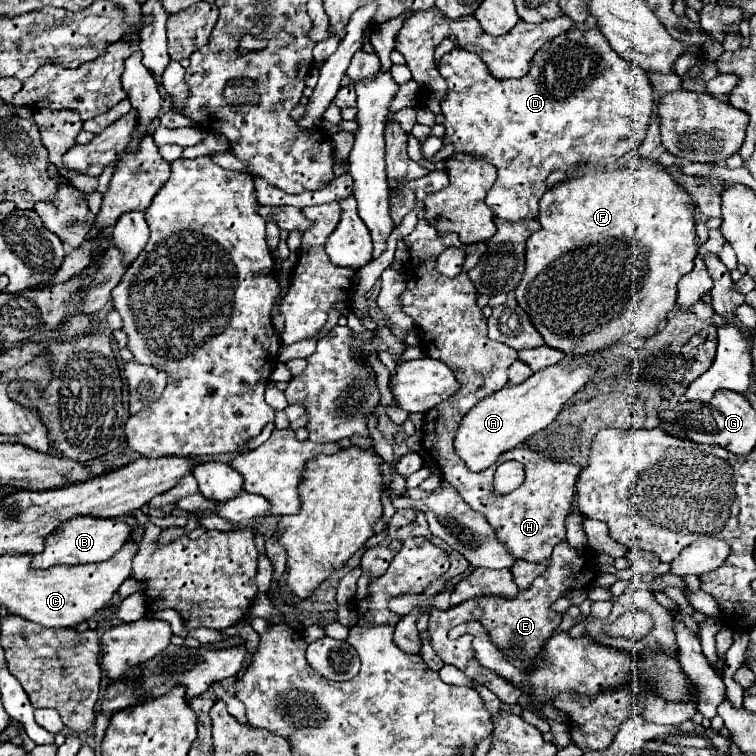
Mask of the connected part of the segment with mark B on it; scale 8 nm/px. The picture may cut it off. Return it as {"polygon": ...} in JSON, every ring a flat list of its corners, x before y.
{"polygon":[[75,517,69,519,63,525,63,531,59,535,51,535,47,541,47,549,43,553,33,555,33,567,45,569,51,565,67,563,67,565,83,565,83,563,97,563,97,561,107,561,113,557,117,549,121,549,127,541,131,541,133,533,131,527,123,519,103,519,103,517]]}

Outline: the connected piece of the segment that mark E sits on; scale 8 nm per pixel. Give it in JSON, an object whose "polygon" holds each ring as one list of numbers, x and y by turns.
{"polygon":[[561,541,551,555,551,565,547,567,547,571,543,575,539,575,529,589,519,591,517,597,507,599,501,595,481,595,481,597,473,597,469,601,463,601,459,605,453,605,445,611,441,609,433,609,429,613,429,635,431,635,431,647,435,649,435,653,443,659,443,663,455,665,457,669,461,669,467,677,483,683,485,687,489,687,503,703,515,703,521,697,521,691,515,691,515,687,511,687,511,683,499,679,499,675,491,673,491,671,483,671,483,667,479,667,479,663,475,663,474,650,472,649,472,636,464,635,456,640,447,637,449,629,453,629,459,623,465,621,479,621,483,623,483,627,489,631,489,635,493,635,493,643,503,649,503,653,511,659,515,657,511,653,511,649,521,647,523,653,521,657,527,657,527,667,531,667,531,663,535,661,535,655,539,655,541,645,545,643,545,639,549,639,549,635,559,627,561,617,551,609,551,605,559,599,565,597,567,593,575,589,585,589,589,587,597,577,597,559,595,559,595,551,581,547,575,549,571,547,567,541]]}

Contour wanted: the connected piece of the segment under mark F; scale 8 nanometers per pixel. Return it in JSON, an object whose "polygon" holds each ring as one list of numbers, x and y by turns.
{"polygon":[[639,159,633,163,633,167,615,167,615,169,601,169,597,163,581,163,577,165,571,175,553,185,541,199,541,213,539,213,539,223,541,229,535,231,527,239,527,249,525,249,525,271,523,279,515,289,517,303,525,309,525,313,531,317,531,323,535,329,543,335,545,345,555,347,563,353,593,353,609,347,611,343,623,339,625,335,635,335,635,337,653,337,657,333,657,327,667,319,667,313,673,311,675,301,677,301,677,283,683,275,693,271,693,261,697,257,697,235,695,235,695,213,697,205,691,199,691,195,673,181,673,177,661,167,655,159]]}

